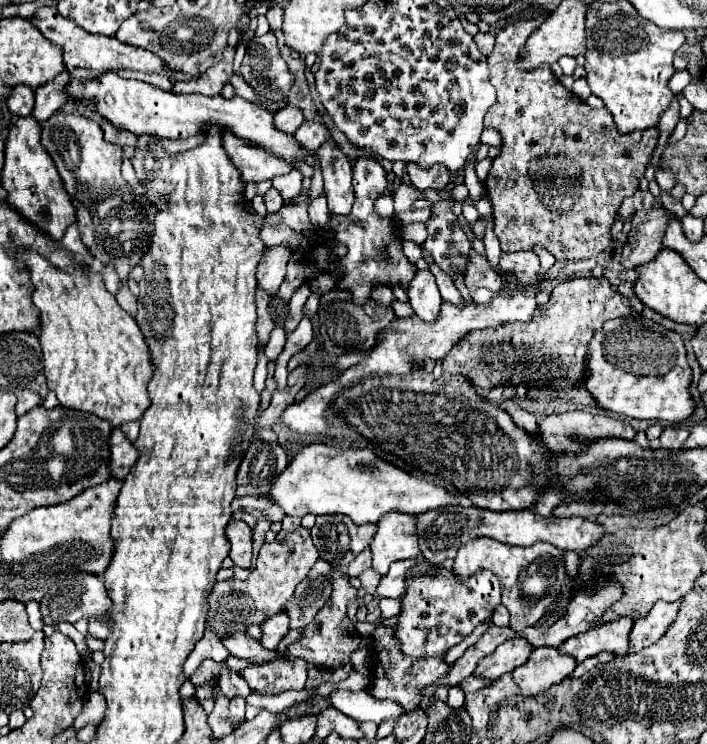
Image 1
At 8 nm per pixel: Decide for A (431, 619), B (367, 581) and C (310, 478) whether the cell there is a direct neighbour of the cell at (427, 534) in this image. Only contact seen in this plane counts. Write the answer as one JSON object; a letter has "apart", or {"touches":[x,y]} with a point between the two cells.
{"A":{"touches":[428,561]},"B":"apart","C":{"touches":[442,506]}}

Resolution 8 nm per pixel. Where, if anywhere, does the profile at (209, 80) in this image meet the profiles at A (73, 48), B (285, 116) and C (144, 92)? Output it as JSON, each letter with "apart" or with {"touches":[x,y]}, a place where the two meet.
{"A":{"touches":[182,80]},"B":"apart","C":{"touches":[195,92]}}

